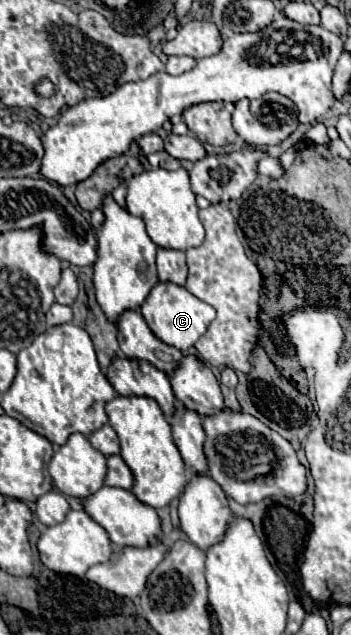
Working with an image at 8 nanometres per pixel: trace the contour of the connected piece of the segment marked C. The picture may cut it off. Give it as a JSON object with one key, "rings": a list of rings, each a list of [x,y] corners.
{"rings":[[[157,283],[139,311],[147,321],[149,329],[153,331],[153,335],[157,335],[157,339],[161,339],[171,347],[177,347],[179,351],[187,351],[189,347],[193,347],[197,339],[205,335],[207,327],[215,319],[215,309],[211,305],[199,301],[185,287],[173,283]]]}

